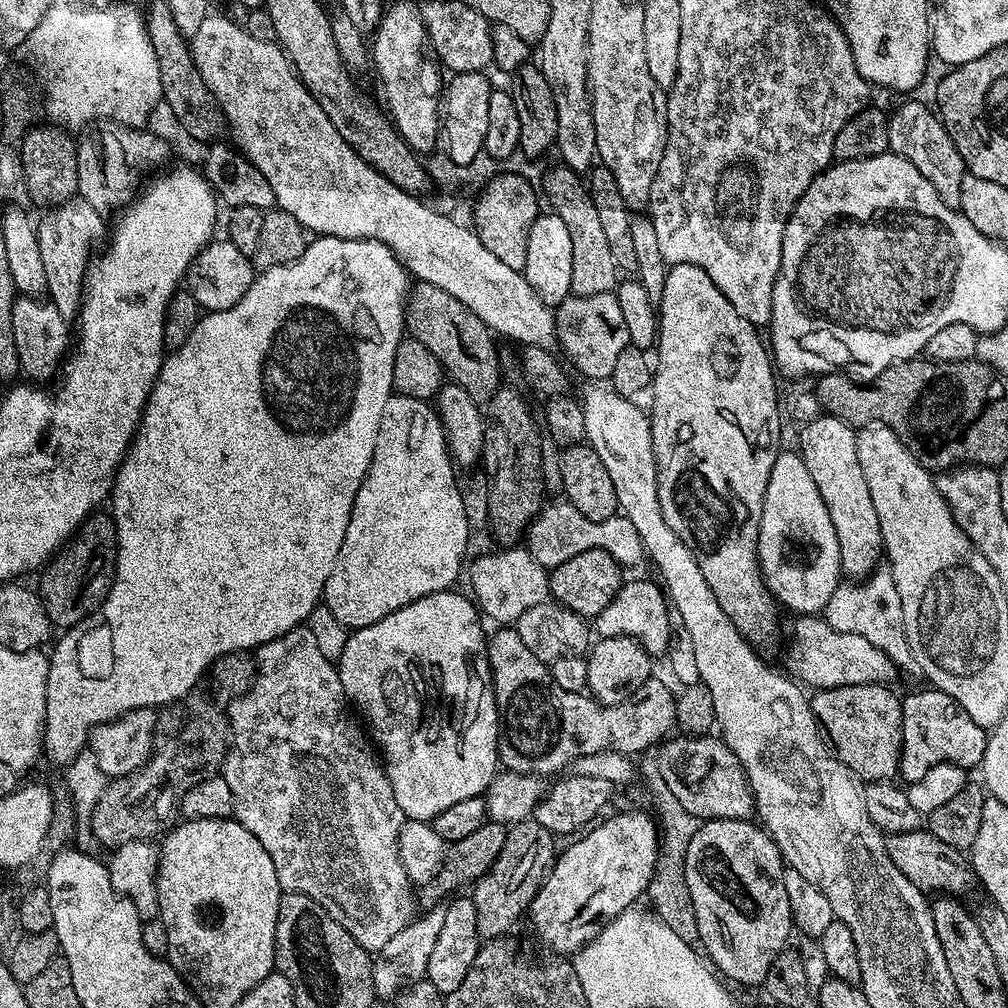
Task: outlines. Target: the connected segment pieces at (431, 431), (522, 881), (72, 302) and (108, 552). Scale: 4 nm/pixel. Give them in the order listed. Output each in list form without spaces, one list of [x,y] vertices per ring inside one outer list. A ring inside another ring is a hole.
[[[393,394],[382,410],[382,422],[378,426],[378,442],[374,446],[374,458],[370,462],[370,470],[354,498],[354,506],[350,514],[350,526],[346,526],[346,538],[342,538],[342,550],[338,550],[338,558],[334,562],[334,570],[330,570],[330,578],[324,587],[322,597],[323,607],[329,608],[349,630],[365,628],[382,618],[386,614],[394,614],[402,606],[414,602],[423,596],[435,592],[446,592],[453,587],[452,584],[460,576],[460,567],[464,564],[464,555],[468,552],[468,512],[464,509],[464,496],[456,485],[456,472],[454,461],[448,451],[448,440],[444,436],[444,428],[440,425],[440,417],[433,405],[426,400],[410,398]]]
[[[531,818],[517,820],[508,828],[508,837],[502,846],[502,852],[490,866],[485,876],[480,877],[471,889],[474,910],[478,910],[478,930],[481,937],[500,938],[520,920],[520,915],[527,913],[532,907],[532,899],[540,889],[540,883],[548,875],[549,868],[557,855],[557,841],[546,826],[538,826]]]
[[[73,198],[71,200],[65,200],[63,204],[57,204],[55,206],[49,207],[45,212],[48,213],[46,213],[45,216],[41,218],[41,220],[38,220],[38,223],[36,224],[36,237],[38,238],[38,250],[42,254],[42,266],[46,270],[46,296],[47,299],[51,300],[53,306],[56,307],[58,314],[60,314],[65,321],[72,322],[77,319],[80,310],[80,301],[84,291],[84,273],[87,272],[88,265],[94,256],[94,251],[92,252],[92,243],[94,243],[95,240],[103,234],[103,232],[105,235],[106,224],[104,228],[104,220],[102,217],[100,217],[103,216],[101,209],[97,208],[95,203],[87,198]]]
[[[93,514],[80,531],[44,565],[38,595],[48,619],[57,629],[67,630],[99,609],[108,596],[116,571],[116,526],[107,515]]]

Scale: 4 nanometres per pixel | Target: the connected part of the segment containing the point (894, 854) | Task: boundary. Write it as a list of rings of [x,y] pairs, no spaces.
[[[927,830],[915,832],[894,832],[884,841],[886,854],[890,854],[890,862],[914,882],[925,894],[961,894],[977,887],[976,873],[972,871],[971,863],[962,857],[961,849],[946,846],[934,834]]]

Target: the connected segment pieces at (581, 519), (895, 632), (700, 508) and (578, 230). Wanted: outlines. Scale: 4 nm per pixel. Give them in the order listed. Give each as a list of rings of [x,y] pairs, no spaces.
[[[556,499],[560,500],[554,501],[553,504],[545,503],[541,507],[540,513],[529,524],[526,533],[528,552],[545,570],[562,566],[562,562],[574,558],[574,554],[582,554],[591,548],[606,550],[616,559],[616,563],[625,569],[646,560],[644,543],[638,538],[638,530],[634,530],[634,522],[627,520],[623,514],[617,514],[602,522],[590,522],[590,518],[582,515],[567,499]]]
[[[887,566],[877,567],[866,577],[855,582],[841,582],[830,594],[830,602],[826,602],[822,618],[832,627],[834,632],[842,634],[862,634],[866,642],[878,646],[891,658],[893,664],[903,666],[913,663],[910,646],[904,648],[906,630],[900,632],[902,618],[902,598],[898,598],[898,586],[894,586],[892,569]]]
[[[673,264],[669,267],[666,286],[662,290],[662,302],[658,306],[658,339],[654,345],[654,375],[650,385],[652,408],[652,445],[656,459],[656,477],[658,478],[658,502],[662,506],[662,518],[666,518],[666,526],[682,538],[684,545],[694,554],[694,562],[698,562],[698,570],[702,570],[702,578],[706,578],[706,586],[714,590],[714,598],[718,598],[718,606],[726,610],[726,618],[734,622],[734,626],[749,644],[761,646],[776,632],[776,608],[778,601],[772,591],[764,585],[764,576],[760,573],[758,554],[756,553],[756,539],[758,526],[762,518],[762,502],[766,494],[766,486],[770,482],[770,470],[774,466],[776,457],[782,451],[780,445],[780,412],[782,404],[776,401],[776,376],[774,360],[769,349],[760,341],[757,325],[750,323],[738,310],[734,310],[732,303],[714,286],[710,274],[698,266],[689,264]]]
[[[559,167],[552,168],[545,174],[544,192],[548,195],[547,207],[555,212],[558,218],[562,218],[562,222],[566,222],[566,230],[570,230],[570,243],[574,254],[570,273],[572,292],[577,296],[611,292],[618,283],[618,269],[614,254],[610,254],[610,242],[606,242],[606,233],[602,230],[598,210],[594,210],[588,185],[582,179],[581,173],[573,168]]]

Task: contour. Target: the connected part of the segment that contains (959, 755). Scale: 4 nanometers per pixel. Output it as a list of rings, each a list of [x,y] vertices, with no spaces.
[[[912,692],[902,700],[902,750],[899,779],[911,782],[922,778],[926,770],[939,764],[956,764],[965,770],[975,769],[984,757],[988,732],[963,712],[944,692]]]

